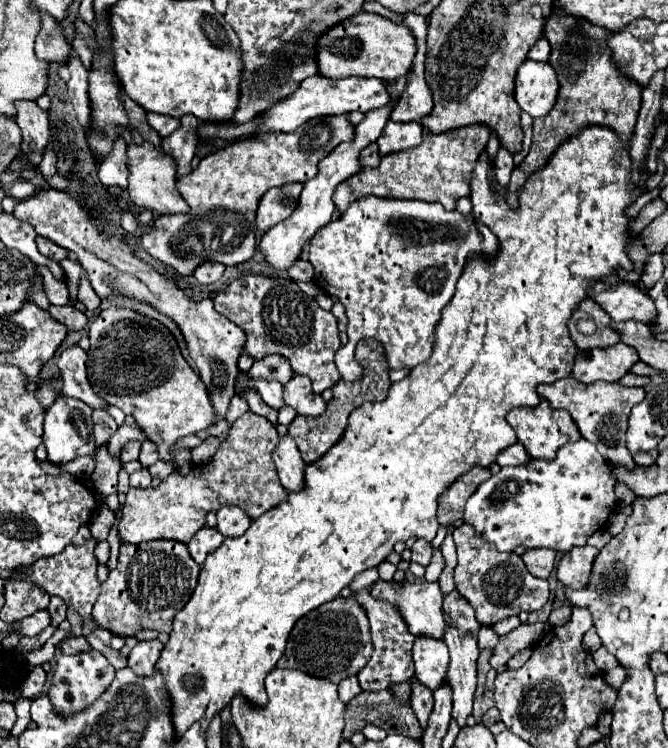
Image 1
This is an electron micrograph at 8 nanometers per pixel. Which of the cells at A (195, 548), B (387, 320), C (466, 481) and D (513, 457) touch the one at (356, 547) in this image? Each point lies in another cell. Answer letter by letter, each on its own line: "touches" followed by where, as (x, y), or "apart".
A: touches (213, 552)
B: touches (459, 278)
C: touches (450, 485)
D: touches (503, 450)

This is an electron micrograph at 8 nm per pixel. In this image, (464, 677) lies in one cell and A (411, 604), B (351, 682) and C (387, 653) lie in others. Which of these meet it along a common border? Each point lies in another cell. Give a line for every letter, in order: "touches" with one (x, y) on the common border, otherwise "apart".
A: touches (444, 618)
B: apart
C: apart

